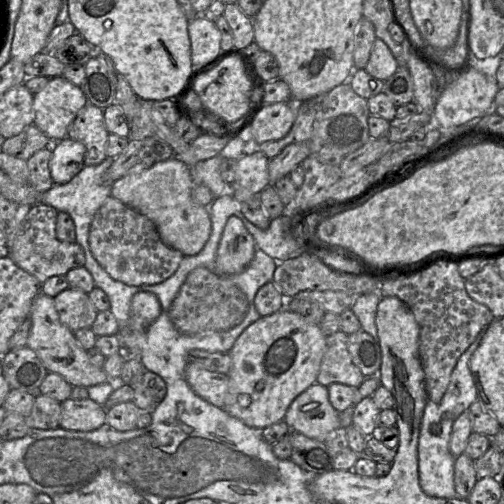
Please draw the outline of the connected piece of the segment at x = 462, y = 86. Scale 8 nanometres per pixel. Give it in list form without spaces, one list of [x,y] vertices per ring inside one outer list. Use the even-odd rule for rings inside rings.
[[[474,67],[455,80],[448,82],[441,91],[433,110],[433,124],[439,127],[457,127],[474,118],[482,118],[495,111],[495,96],[499,90],[497,80],[487,78]]]

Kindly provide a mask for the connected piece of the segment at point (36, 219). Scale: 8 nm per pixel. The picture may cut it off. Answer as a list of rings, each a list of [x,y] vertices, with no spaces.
[[[43,203],[31,206],[8,251],[8,257],[41,284],[52,276],[66,275],[69,270],[85,265],[84,250],[78,243],[63,242],[57,238],[57,214],[58,211],[55,208]]]

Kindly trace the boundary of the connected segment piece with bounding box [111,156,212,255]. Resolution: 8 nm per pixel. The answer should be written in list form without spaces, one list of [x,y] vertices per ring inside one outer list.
[[[176,157],[159,161],[138,172],[130,173],[112,184],[111,196],[147,216],[156,226],[162,241],[168,246],[179,250],[184,255],[199,253],[207,243],[212,229],[209,206],[202,206],[192,199],[195,186],[192,169]]]

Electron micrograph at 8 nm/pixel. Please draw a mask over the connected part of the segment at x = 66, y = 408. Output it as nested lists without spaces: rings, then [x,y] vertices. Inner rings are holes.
[[[68,398],[61,403],[60,427],[73,431],[96,430],[106,423],[106,409],[90,398]]]

